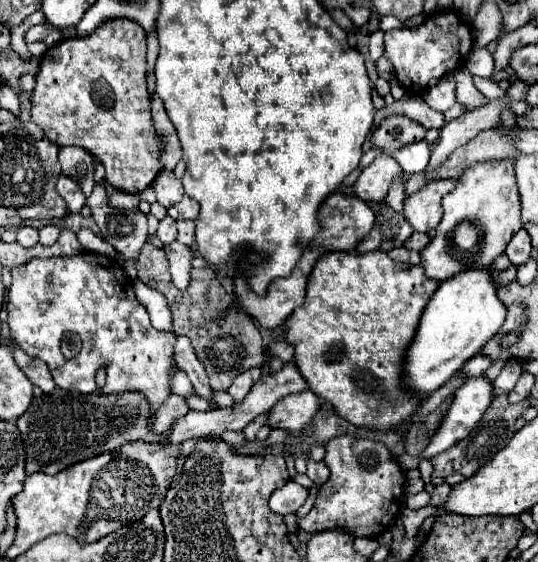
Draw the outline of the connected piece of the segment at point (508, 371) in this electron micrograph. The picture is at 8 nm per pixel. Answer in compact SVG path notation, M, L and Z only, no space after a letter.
M508 360L506 366L502 368L500 376L494 380L494 386L504 390L504 392L510 392L516 386L520 374L522 374L522 362L520 360Z

